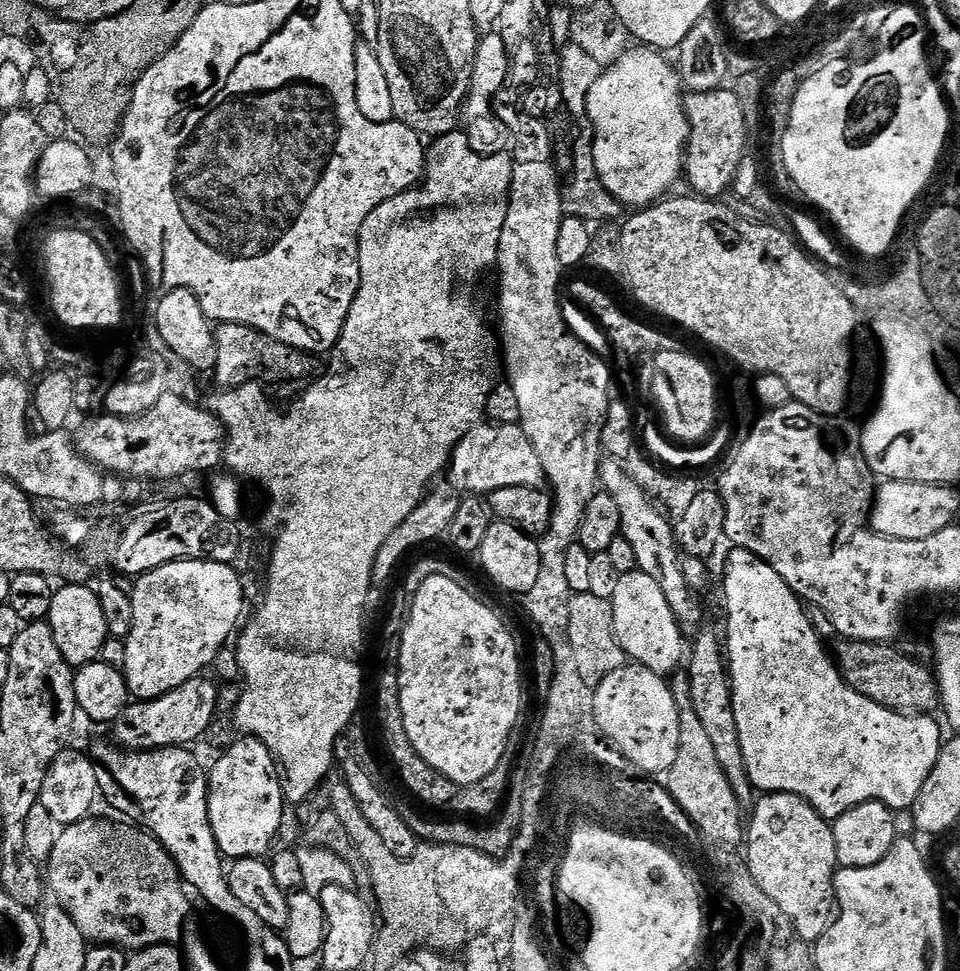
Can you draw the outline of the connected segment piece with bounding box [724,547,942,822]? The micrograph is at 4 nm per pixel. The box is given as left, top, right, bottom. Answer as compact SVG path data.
M733 547L731 549L732 553L728 556L728 561L724 564L724 600L728 603L728 640L726 636L726 659L728 661L728 670L732 678L732 705L734 706L734 720L738 722L738 734L740 741L742 742L742 752L746 758L746 764L748 766L748 775L752 779L752 784L755 789L758 789L761 793L767 794L770 792L785 792L786 794L794 794L798 798L802 798L811 808L814 808L818 815L824 817L825 820L831 822L838 819L842 814L846 814L846 810L850 810L854 806L859 804L865 804L871 800L877 800L886 805L887 808L893 810L904 810L911 809L913 802L918 798L918 794L922 790L922 786L926 786L926 778L930 778L930 772L934 770L934 764L938 762L940 757L940 750L942 747L942 735L940 736L940 724L935 720L935 715L932 714L905 714L902 712L897 712L894 708L887 708L882 706L878 702L874 702L870 698L866 698L862 694L858 694L858 690L854 690L844 681L844 674L840 671L833 653L828 652L824 649L826 646L825 641L821 639L819 633L816 632L815 626L812 625L812 617L810 615L809 609L805 607L799 596L795 596L792 593L792 588L787 584L782 577L780 577L777 572L765 562L761 560L760 557L755 556L754 553L748 552L744 548Z

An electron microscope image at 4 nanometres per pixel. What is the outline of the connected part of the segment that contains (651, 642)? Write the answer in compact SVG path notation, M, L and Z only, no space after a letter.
M639 570L626 572L610 591L614 610L614 630L618 642L629 661L641 664L661 674L675 673L686 656L686 637L679 630L679 624L666 600L662 587L652 577Z

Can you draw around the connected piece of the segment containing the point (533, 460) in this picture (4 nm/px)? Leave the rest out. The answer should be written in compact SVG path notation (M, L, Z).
M481 422L465 434L452 453L450 472L460 476L461 482L468 484L468 492L472 494L491 494L506 486L541 487L546 480L542 458L538 456L538 450L532 445L532 439L524 433L523 427L516 422L488 423Z

